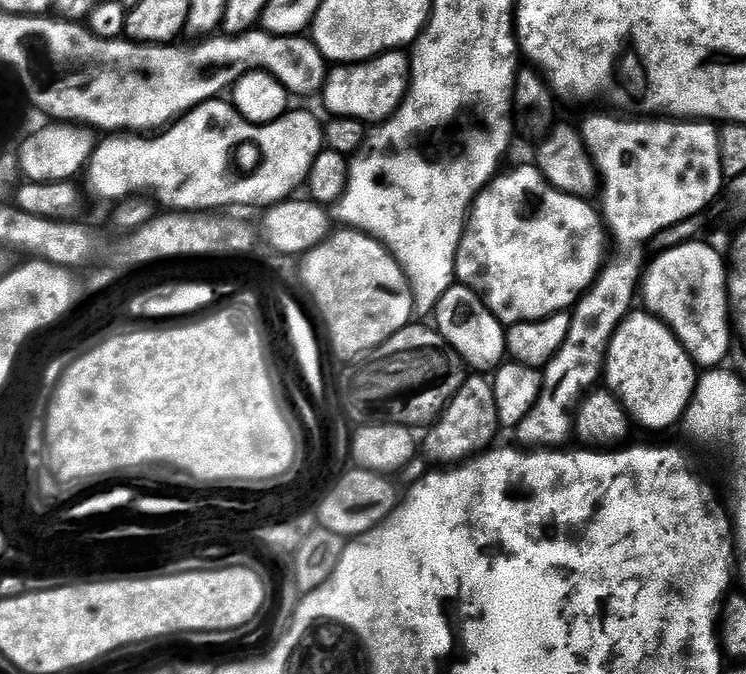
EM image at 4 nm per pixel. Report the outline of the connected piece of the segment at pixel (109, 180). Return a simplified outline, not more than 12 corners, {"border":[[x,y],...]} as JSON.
{"border":[[240,124],[104,138],[86,165],[104,202],[149,192],[177,212],[228,210]]}

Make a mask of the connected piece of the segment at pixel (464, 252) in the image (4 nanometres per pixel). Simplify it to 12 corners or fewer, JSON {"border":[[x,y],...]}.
{"border":[[536,166],[472,206],[456,280],[505,326],[571,309],[606,260]]}

